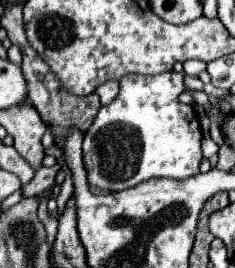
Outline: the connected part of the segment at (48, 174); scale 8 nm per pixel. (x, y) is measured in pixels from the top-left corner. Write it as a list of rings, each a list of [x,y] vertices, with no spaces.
[[[53,165],[53,167],[41,167],[33,181],[29,185],[23,185],[23,197],[33,197],[33,195],[41,195],[45,191],[49,191],[51,187],[55,187],[55,177],[61,171],[61,165]]]

